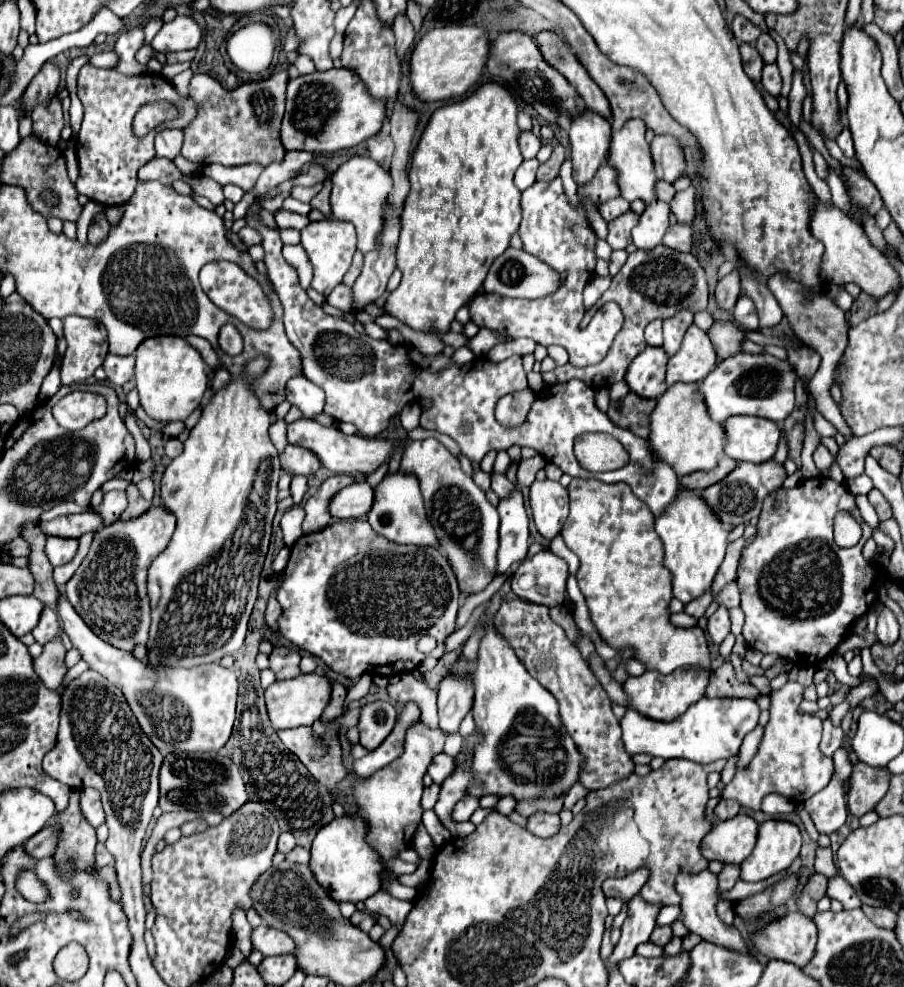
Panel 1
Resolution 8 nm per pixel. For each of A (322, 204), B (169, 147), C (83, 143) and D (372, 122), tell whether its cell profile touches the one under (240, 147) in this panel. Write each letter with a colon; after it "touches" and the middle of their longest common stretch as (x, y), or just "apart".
A: apart
B: touches (182, 141)
C: touches (194, 111)
D: touches (282, 117)

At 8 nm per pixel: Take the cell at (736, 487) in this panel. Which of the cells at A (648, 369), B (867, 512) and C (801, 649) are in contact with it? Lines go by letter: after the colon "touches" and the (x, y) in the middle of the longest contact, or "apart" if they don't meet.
A: apart
B: apart
C: touches (765, 498)

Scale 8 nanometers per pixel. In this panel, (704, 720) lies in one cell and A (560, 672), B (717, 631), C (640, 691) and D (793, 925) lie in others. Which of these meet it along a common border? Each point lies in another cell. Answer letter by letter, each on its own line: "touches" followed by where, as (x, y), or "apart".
A: touches (621, 739)
B: apart
C: touches (661, 720)
D: apart

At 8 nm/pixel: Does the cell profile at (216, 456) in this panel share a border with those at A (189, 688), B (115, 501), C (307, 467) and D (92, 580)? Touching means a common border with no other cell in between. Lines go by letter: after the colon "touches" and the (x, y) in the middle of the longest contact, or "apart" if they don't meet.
A: touches (177, 666)
B: apart
C: touches (280, 463)
D: touches (151, 564)

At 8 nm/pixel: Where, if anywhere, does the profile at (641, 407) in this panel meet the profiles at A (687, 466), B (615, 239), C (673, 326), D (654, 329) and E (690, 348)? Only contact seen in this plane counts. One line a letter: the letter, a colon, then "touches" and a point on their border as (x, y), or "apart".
A: touches (649, 417)
B: apart
C: apart
D: apart
E: apart

